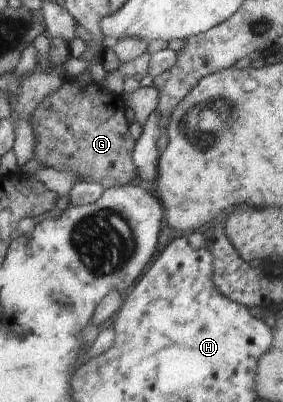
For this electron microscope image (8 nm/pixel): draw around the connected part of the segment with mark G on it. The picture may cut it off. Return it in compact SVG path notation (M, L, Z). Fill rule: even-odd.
M70 79L48 94L30 114L36 132L34 160L44 167L72 171L79 182L96 182L104 190L130 184L136 174L134 138L124 118L126 100L92 80Z

